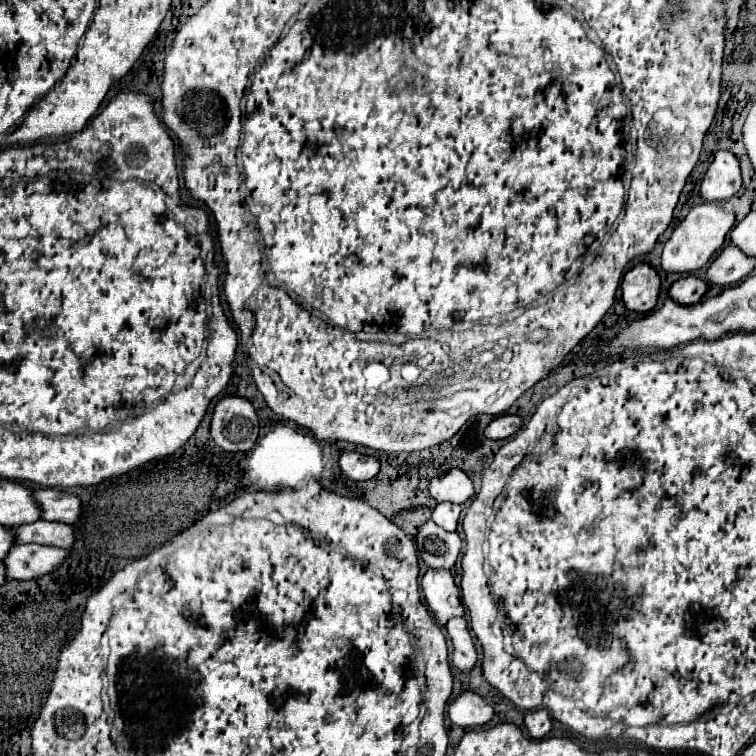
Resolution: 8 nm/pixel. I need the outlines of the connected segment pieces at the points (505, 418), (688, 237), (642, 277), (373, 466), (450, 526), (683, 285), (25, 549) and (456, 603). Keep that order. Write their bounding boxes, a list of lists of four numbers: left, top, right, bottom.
[[484,414,522,440],[662,202,736,274],[622,262,660,312],[340,452,380,480],[432,502,462,532],[670,276,708,304],[4,544,72,580],[420,570,464,626]]

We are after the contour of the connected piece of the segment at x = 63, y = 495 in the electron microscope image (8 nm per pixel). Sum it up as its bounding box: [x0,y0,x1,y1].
[34,488,82,524]

